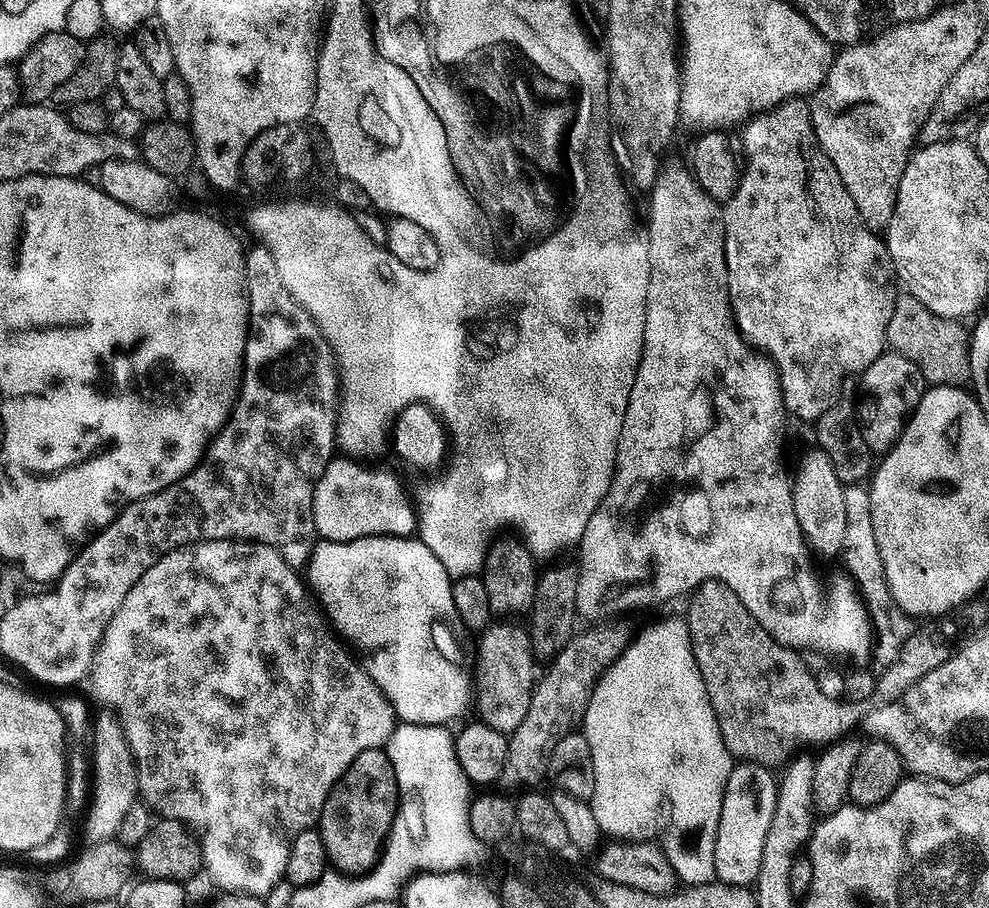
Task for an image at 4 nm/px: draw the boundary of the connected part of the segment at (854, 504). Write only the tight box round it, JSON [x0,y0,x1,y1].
[842,486,914,666]

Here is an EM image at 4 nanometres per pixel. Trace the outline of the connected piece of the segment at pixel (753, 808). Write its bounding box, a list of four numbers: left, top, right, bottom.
[714,762,778,885]

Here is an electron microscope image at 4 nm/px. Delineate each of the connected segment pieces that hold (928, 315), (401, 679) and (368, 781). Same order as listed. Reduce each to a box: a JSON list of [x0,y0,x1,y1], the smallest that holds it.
[[886,294,972,388],[306,536,474,725],[318,748,400,874]]

